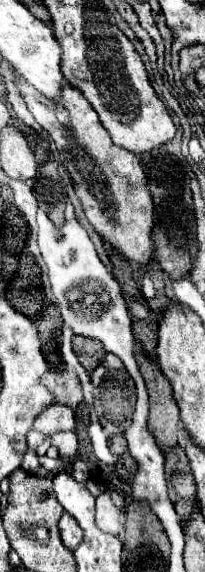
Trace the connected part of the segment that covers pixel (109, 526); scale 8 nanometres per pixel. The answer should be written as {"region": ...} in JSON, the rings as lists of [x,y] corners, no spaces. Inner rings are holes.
{"region":[[[103,493],[103,495],[97,497],[97,523],[99,523],[101,531],[113,533],[113,535],[121,535],[123,533],[121,513],[113,505],[113,501],[109,499],[107,493]]]}

